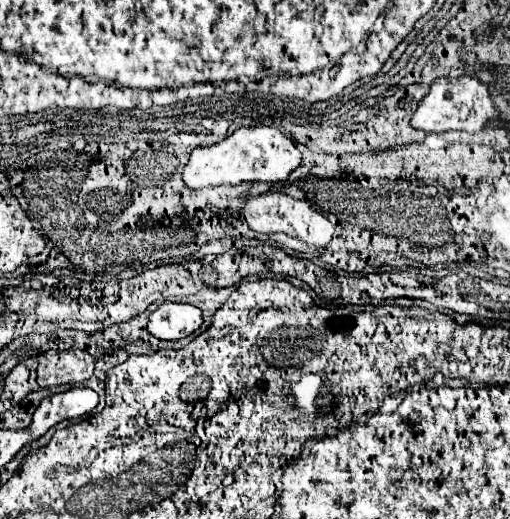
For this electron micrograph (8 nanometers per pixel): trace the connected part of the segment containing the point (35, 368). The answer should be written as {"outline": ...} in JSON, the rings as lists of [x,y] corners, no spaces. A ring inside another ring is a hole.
{"outline":[[[49,350],[23,360],[23,374],[35,374],[37,388],[81,384],[93,376],[93,358],[83,350]]]}

